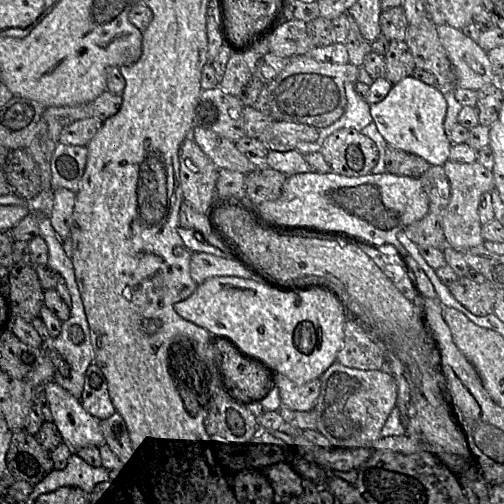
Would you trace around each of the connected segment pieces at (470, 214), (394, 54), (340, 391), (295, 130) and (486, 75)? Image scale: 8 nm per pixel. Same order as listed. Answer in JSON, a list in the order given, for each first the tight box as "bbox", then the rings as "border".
[{"bbox":[443,160,495,252],"border":[[[448,160],[443,168],[450,184],[450,200],[443,216],[446,246],[463,252],[484,242],[478,208],[481,196],[495,189],[494,176],[492,169],[485,168],[477,161],[458,163]]]},{"bbox":[384,40,416,85],"border":[[[390,40],[384,58],[386,65],[385,78],[393,85],[405,77],[411,76],[416,68],[412,52],[404,40]]]},{"bbox":[313,362,397,447],"border":[[[333,362],[319,377],[320,393],[313,411],[315,429],[325,436],[332,447],[372,447],[381,437],[381,429],[396,406],[397,386],[394,378],[381,370],[360,370]]]},{"bbox":[258,121,319,151],"border":[[[273,121],[258,137],[269,150],[291,151],[300,142],[314,142],[319,137],[319,129],[307,124],[287,121]]]},{"bbox":[438,24,497,91],"border":[[[447,24],[438,26],[438,35],[452,63],[459,87],[478,91],[497,83],[488,54],[477,42]]]}]

